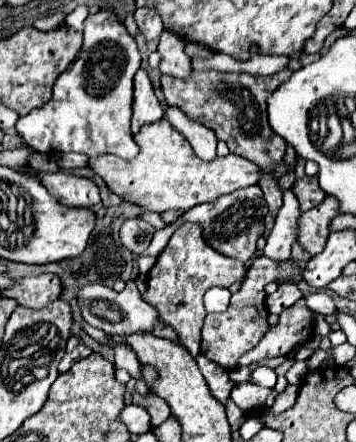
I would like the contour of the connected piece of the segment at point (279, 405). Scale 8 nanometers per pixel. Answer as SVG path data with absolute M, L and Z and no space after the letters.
M299 385L288 386L281 394L276 397L274 404L270 408L270 411L274 414L279 414L292 407L296 402L299 389Z

